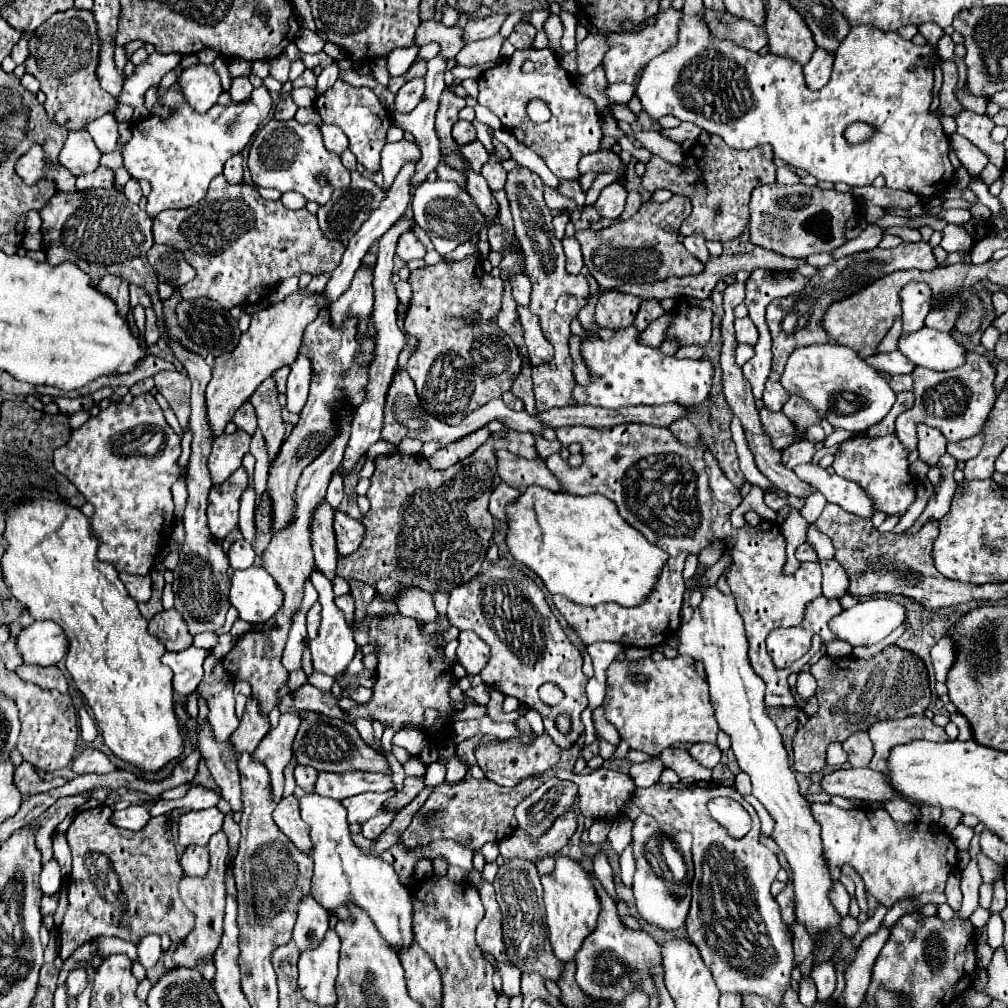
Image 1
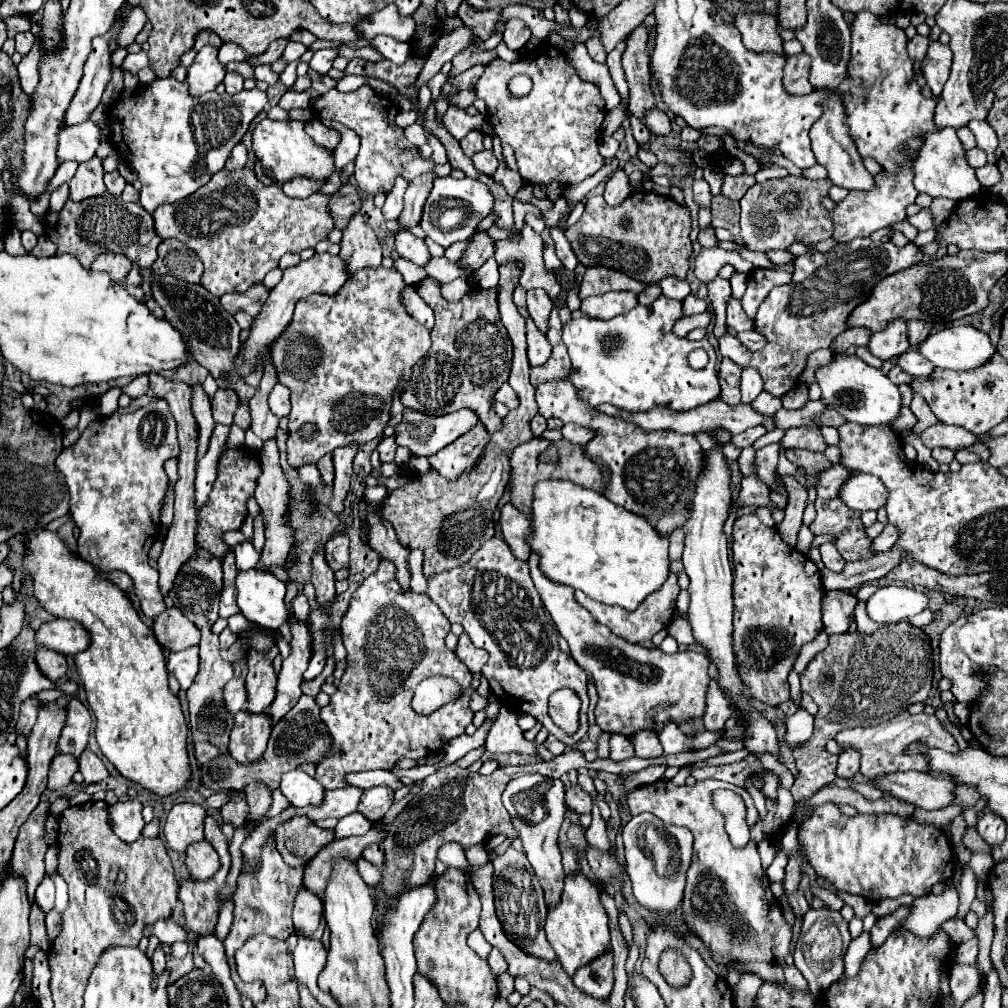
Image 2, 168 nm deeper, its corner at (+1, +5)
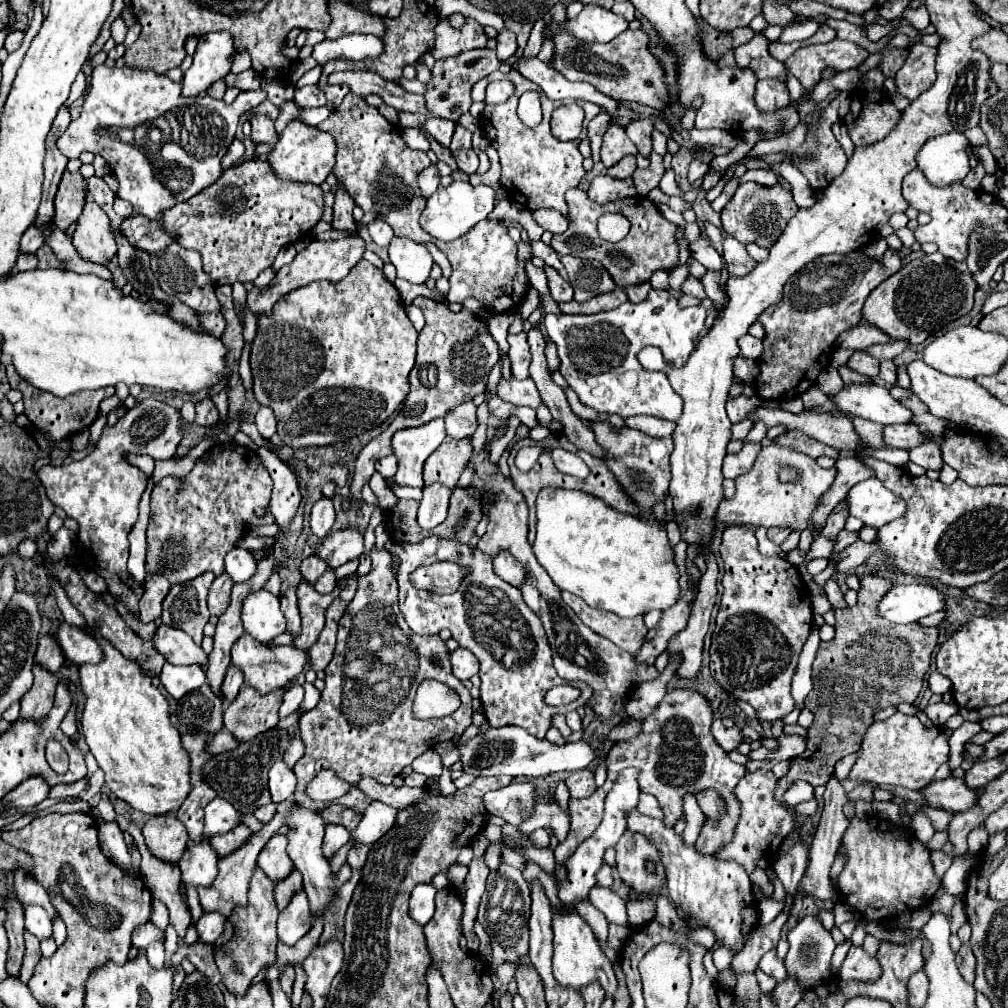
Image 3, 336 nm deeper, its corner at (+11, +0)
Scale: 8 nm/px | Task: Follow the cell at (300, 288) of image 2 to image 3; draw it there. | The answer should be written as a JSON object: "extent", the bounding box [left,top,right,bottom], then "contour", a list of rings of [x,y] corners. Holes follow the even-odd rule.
{"extent":[248,237,364,317],"contour":[[[344,237],[344,239],[338,239],[338,241],[312,241],[302,253],[298,253],[294,257],[294,261],[286,267],[282,267],[276,277],[272,279],[272,283],[264,289],[252,289],[248,293],[248,307],[250,311],[256,315],[256,317],[262,317],[262,315],[268,315],[272,313],[274,305],[278,303],[280,297],[288,295],[290,291],[298,289],[298,287],[304,287],[308,283],[314,283],[314,281],[332,281],[332,283],[338,283],[342,281],[350,269],[362,259],[364,255],[364,241],[362,237]]]}

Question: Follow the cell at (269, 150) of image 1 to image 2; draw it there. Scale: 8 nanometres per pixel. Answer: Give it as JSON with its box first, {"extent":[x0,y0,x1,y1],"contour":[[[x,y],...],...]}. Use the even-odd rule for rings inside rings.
{"extent":[254,118,334,182],"contour":[[[264,118],[256,124],[254,134],[254,152],[256,158],[262,162],[264,168],[270,168],[278,182],[286,182],[292,176],[310,176],[316,180],[328,180],[334,172],[334,156],[328,150],[318,148],[310,136],[304,132],[302,122],[288,122],[288,120],[268,120]]]}

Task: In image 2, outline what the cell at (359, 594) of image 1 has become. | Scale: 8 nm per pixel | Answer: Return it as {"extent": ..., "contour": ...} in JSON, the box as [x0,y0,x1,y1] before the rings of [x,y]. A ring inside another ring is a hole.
{"extent":[324,532,348,570],"contour":[[[338,532],[338,536],[332,536],[324,546],[326,564],[330,564],[332,570],[348,568],[348,536],[344,532]]]}

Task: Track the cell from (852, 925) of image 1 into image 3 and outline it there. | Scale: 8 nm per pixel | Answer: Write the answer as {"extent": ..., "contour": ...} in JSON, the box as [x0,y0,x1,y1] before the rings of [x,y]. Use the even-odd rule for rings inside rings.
{"extent":[784,915,836,987],"contour":[[[806,915],[798,921],[798,925],[788,933],[788,943],[790,951],[784,959],[788,977],[804,987],[818,987],[832,975],[830,959],[836,943],[816,917]],[[800,931],[806,931],[810,939],[802,943]]]}

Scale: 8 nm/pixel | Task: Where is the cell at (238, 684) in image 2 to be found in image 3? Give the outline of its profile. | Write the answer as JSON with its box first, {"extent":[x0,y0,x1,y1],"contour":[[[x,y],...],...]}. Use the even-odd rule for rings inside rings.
{"extent":[220,665,244,705],"contour":[[[230,665],[228,671],[226,671],[226,677],[224,677],[224,683],[220,687],[220,695],[222,695],[222,699],[224,699],[226,705],[234,701],[234,697],[238,695],[242,683],[244,683],[244,677],[240,677],[240,669],[236,669],[234,665]]]}

